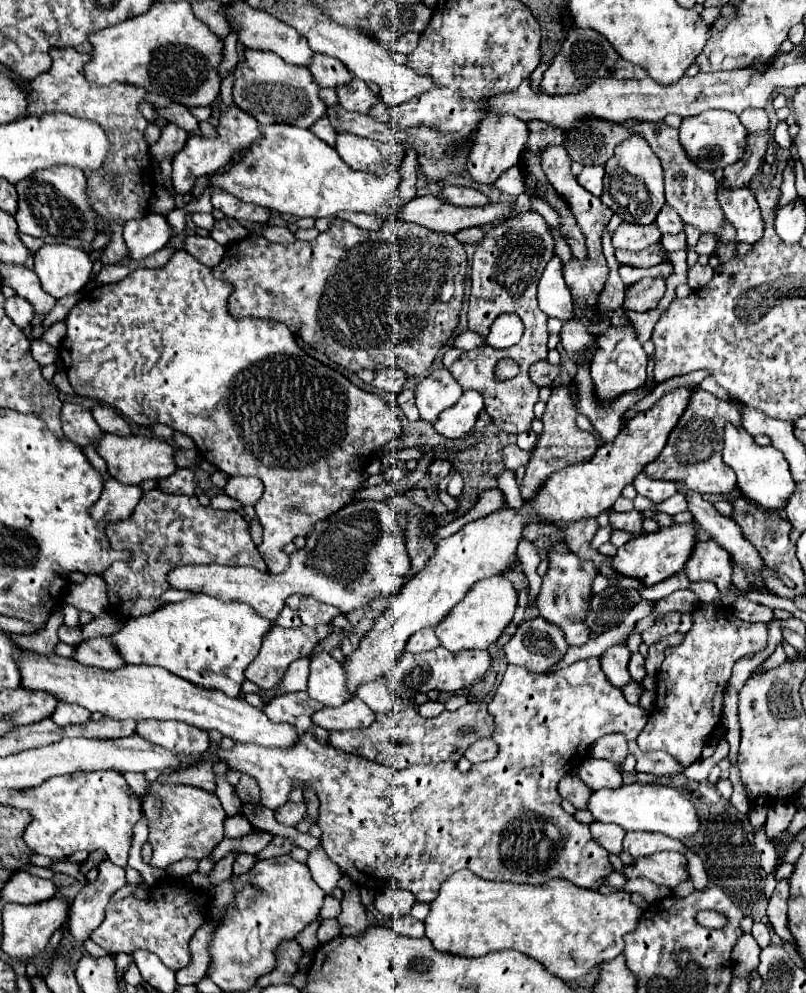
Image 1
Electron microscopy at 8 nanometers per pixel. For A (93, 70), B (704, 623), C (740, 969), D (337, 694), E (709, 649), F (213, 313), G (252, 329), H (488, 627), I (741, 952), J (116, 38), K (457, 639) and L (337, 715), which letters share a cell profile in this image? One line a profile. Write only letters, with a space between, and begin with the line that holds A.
A J
B E
C I
D
F G
H K
L

